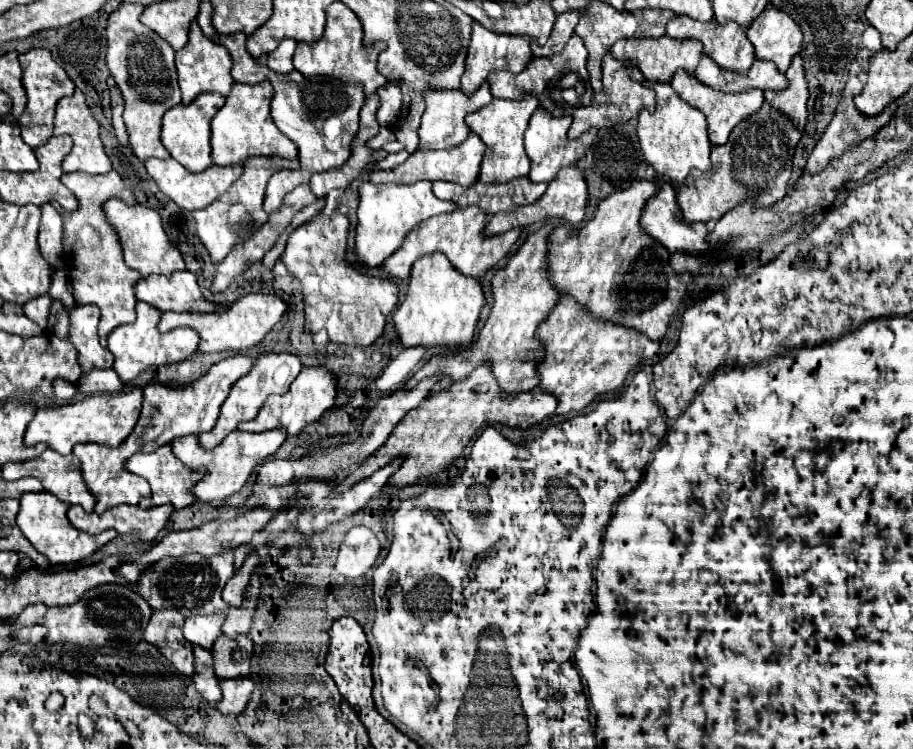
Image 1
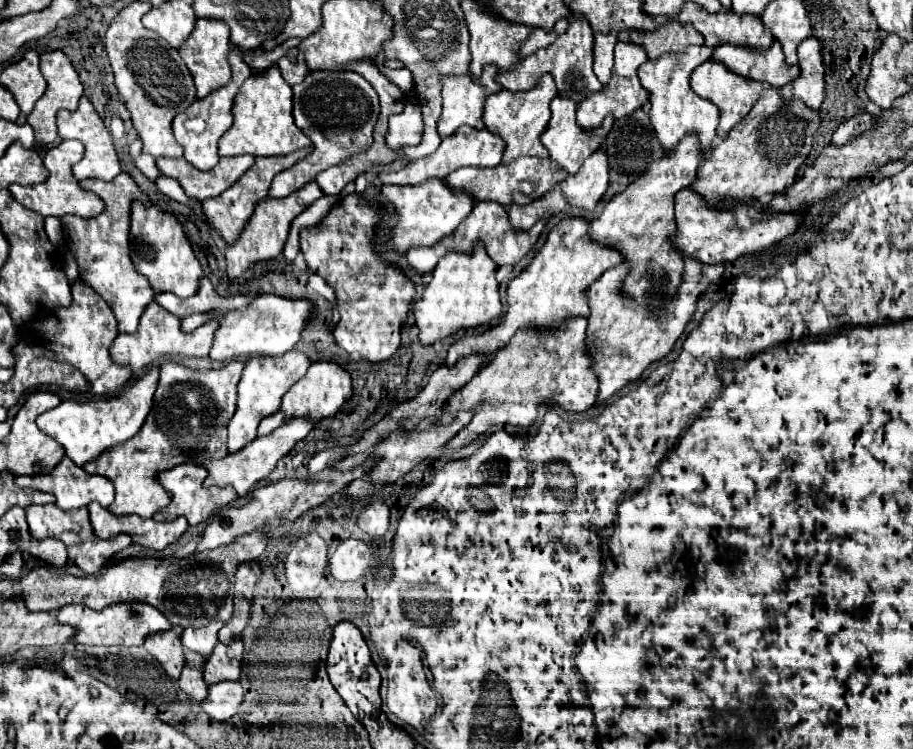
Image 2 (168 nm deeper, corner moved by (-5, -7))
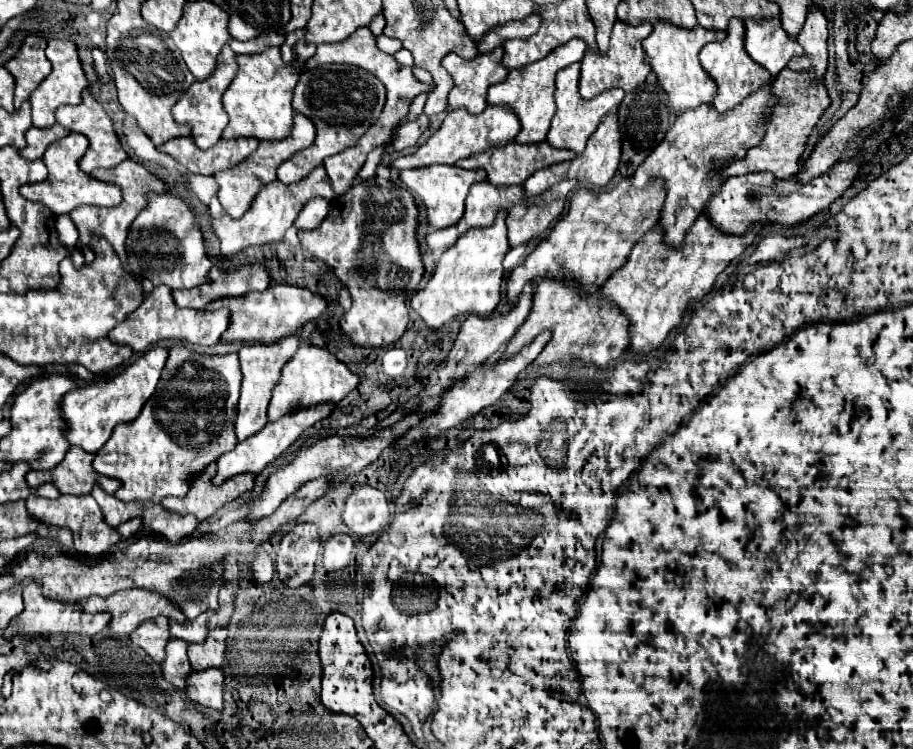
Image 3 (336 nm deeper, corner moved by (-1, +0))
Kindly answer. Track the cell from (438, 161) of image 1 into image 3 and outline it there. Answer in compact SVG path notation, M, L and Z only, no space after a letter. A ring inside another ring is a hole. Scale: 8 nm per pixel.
M487 106L485 112L481 112L477 116L473 116L473 114L469 114L461 108L461 110L455 110L455 112L449 112L447 118L443 120L441 128L423 146L419 146L409 156L393 160L389 166L403 170L403 168L431 166L431 164L455 164L459 158L469 158L469 156L487 152L489 148L499 148L499 146L513 142L513 136L517 136L517 132L519 132L517 116L509 108Z

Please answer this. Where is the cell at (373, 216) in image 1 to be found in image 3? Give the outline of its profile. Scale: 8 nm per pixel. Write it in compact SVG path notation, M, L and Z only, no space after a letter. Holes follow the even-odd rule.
M425 166L425 168L415 168L415 170L401 170L399 180L407 190L413 194L419 194L421 204L427 212L427 224L433 226L435 230L453 226L461 216L465 208L465 198L469 194L469 188L475 182L485 180L485 172L481 170L461 170L457 166Z

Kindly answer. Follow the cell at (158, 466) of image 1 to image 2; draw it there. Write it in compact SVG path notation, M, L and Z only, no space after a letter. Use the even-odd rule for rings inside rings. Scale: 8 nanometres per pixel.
M191 459L189 463L177 465L171 471L163 471L163 475L159 477L159 483L173 495L171 505L167 507L167 519L177 519L177 517L187 517L189 525L199 525L201 521L207 521L219 507L231 503L237 499L237 493L233 493L233 487L203 487L203 481L207 477L207 469L203 465L199 465L195 459Z

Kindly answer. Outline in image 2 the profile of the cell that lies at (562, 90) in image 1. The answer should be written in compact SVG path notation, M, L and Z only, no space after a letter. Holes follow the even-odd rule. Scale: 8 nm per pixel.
M571 15L567 31L561 33L555 39L555 43L517 61L517 67L513 67L505 73L499 73L497 83L501 83L503 89L507 89L507 91L529 91L531 87L535 87L537 79L541 79L541 75L545 75L545 73L553 75L559 95L567 95L569 99L575 99L577 103L589 91L601 91L601 81L593 73L593 31L585 17Z

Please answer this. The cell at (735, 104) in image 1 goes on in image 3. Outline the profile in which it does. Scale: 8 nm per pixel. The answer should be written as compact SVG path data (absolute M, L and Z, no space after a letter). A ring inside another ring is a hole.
M731 20L729 22L729 28L727 28L727 38L721 40L721 42L711 42L707 46L703 46L703 50L699 52L699 62L703 66L703 70L715 80L717 84L717 98L713 102L713 108L723 114L731 108L735 108L737 104L741 104L749 94L757 92L759 88L765 86L765 82L771 80L771 74L761 68L759 64L755 64L745 48L743 48L743 32L745 32L745 26L741 20Z

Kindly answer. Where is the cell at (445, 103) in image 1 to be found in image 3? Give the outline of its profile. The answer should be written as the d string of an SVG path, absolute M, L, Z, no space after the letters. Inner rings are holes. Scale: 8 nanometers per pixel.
M495 48L493 52L487 52L487 54L477 54L473 60L463 60L457 54L445 56L441 64L449 72L449 76L453 78L453 90L447 96L449 110L465 108L469 114L481 114L487 106L487 102L485 102L487 88L491 84L503 82L507 78L507 70L501 66L501 58L503 58L503 48Z

